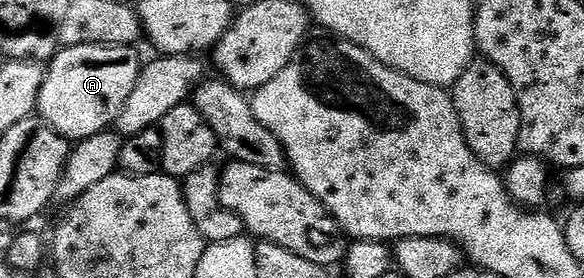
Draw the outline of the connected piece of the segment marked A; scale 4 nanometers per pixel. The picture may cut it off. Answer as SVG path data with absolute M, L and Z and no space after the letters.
M107 45L61 47L57 54L48 60L45 67L45 80L39 89L35 110L40 122L46 123L62 139L70 141L80 141L112 128L127 97L131 97L133 86L137 83L137 74L143 66L142 60L137 60L135 52L133 47L108 47Z

